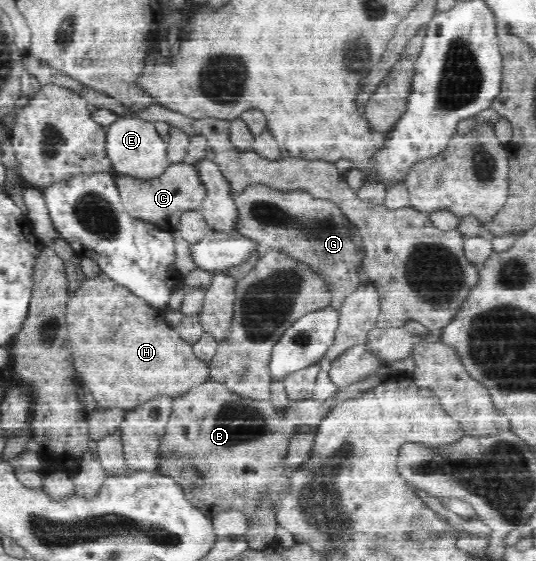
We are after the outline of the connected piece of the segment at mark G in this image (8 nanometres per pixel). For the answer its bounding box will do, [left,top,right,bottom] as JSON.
[235,185,366,311]

